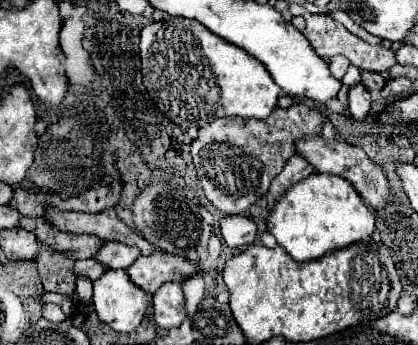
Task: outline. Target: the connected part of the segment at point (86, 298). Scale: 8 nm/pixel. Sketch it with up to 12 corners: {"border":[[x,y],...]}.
{"border":[[76,280],[76,296],[80,304],[92,304],[92,282]]}

